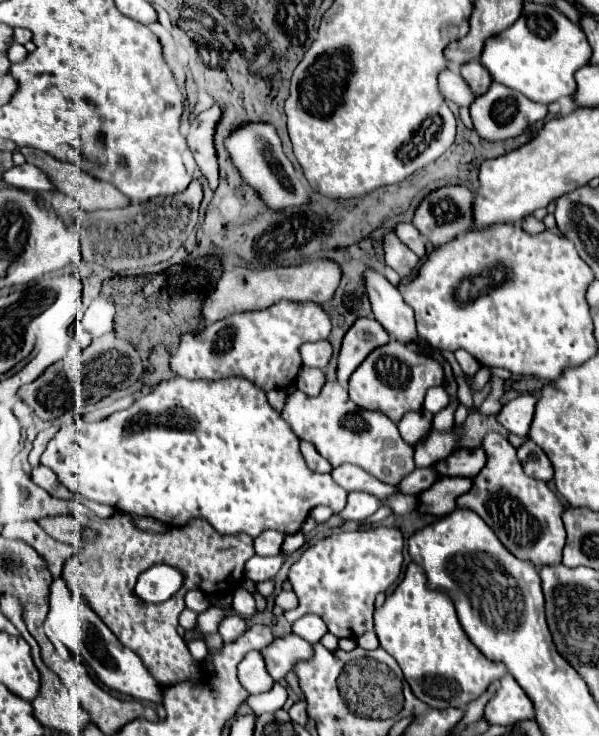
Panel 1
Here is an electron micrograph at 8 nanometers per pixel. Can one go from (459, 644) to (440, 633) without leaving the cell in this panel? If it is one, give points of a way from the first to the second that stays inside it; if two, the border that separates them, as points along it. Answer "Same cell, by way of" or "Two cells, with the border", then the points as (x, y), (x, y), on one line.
Same cell, by way of (457, 637)

